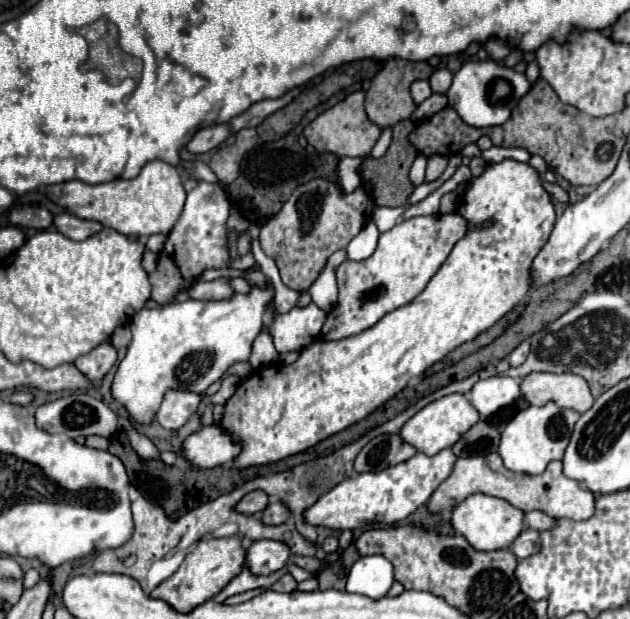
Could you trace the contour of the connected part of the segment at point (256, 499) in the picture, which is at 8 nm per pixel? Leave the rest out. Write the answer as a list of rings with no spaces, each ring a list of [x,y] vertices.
[[[252,491],[252,493],[248,493],[248,495],[234,507],[234,511],[244,513],[244,515],[256,515],[256,513],[260,513],[266,505],[268,505],[268,495],[262,493],[262,491]]]

